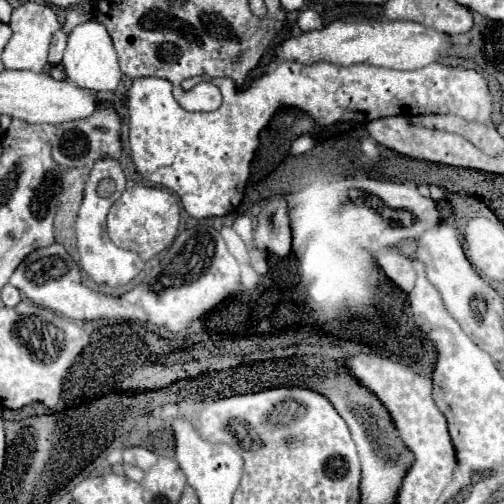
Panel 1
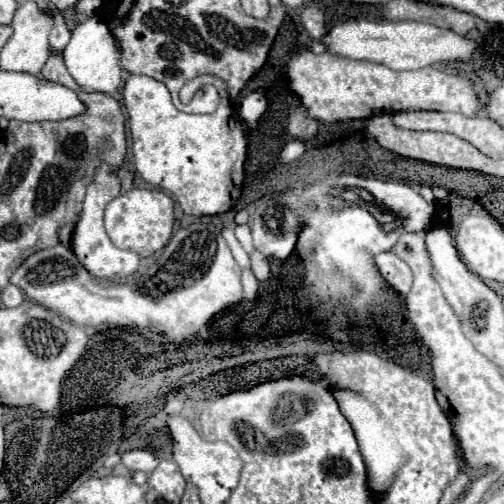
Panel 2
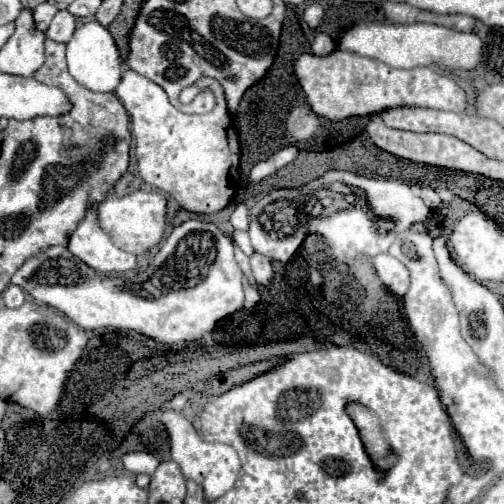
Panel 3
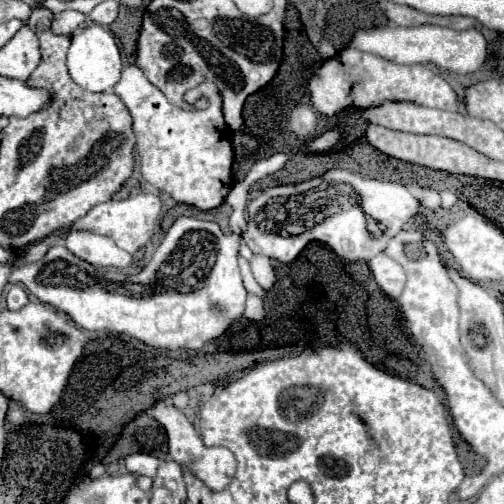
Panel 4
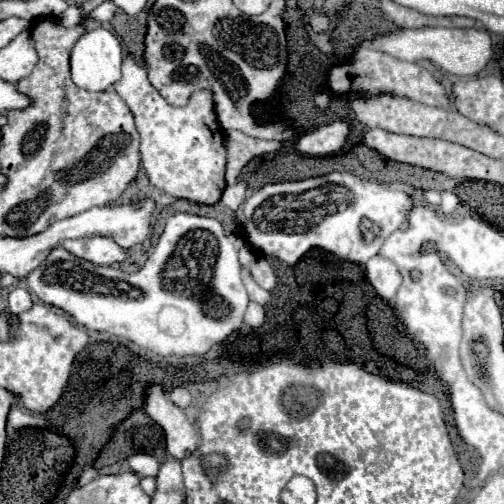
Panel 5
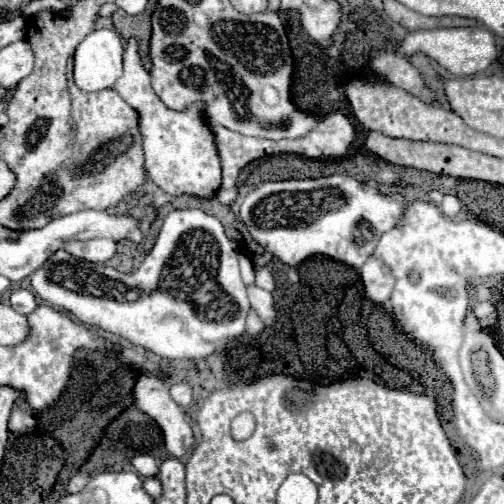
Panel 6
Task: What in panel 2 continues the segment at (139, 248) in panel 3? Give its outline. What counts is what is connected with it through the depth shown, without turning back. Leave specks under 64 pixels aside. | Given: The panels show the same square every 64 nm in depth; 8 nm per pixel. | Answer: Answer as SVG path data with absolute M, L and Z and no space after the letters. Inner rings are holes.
M134 188L120 194L106 206L104 214L106 232L114 240L114 244L122 250L136 252L142 258L152 256L154 252L162 250L168 244L174 230L174 222L176 218L172 198L160 190L144 190L144 188Z

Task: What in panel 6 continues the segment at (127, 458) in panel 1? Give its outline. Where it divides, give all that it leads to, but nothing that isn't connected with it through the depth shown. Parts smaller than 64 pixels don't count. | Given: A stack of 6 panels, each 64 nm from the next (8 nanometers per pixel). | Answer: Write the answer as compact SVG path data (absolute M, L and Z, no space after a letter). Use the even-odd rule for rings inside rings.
M150 454L134 456L134 458L132 458L132 466L134 466L136 472L138 472L140 476L144 476L144 478L158 474L158 464L156 464L156 460L154 460Z

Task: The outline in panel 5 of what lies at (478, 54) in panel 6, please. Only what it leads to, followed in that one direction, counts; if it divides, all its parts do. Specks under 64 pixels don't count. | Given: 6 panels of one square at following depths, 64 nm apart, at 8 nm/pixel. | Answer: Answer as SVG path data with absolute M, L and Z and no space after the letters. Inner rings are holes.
M400 28L390 34L376 36L372 40L360 42L364 48L376 48L378 52L396 56L404 62L418 62L418 60L430 60L438 68L442 68L448 74L454 76L474 76L480 70L484 70L486 62L492 58L492 44L490 36L482 28Z

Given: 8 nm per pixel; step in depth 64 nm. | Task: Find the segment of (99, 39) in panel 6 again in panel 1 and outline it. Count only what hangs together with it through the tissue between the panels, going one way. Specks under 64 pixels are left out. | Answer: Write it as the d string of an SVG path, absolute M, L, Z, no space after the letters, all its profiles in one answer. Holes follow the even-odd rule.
M98 22L78 24L70 32L62 64L64 64L64 72L66 72L68 80L72 80L76 86L86 88L86 90L96 90L96 92L116 90L116 86L122 80L122 72L118 66L118 56L116 56L112 38L108 36L106 28Z

